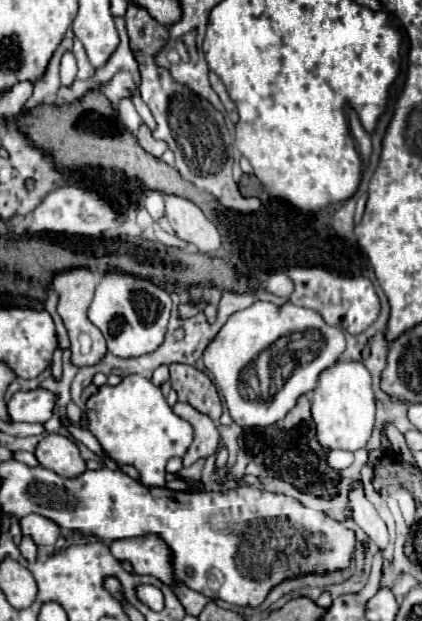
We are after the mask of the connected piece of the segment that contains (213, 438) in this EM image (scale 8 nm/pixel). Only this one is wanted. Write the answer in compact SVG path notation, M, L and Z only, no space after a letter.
M176 402L176 406L172 410L178 416L182 416L186 422L190 422L194 428L194 442L184 456L184 464L190 466L198 458L208 458L208 456L216 454L218 444L220 444L220 432L216 428L216 424L206 414L200 414L198 410L194 410L190 404Z

